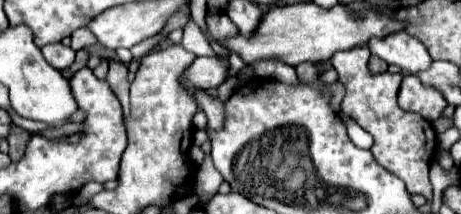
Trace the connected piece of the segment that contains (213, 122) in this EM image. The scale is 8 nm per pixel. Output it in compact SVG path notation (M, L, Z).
M190 88L190 90L194 92L194 98L196 98L198 106L208 116L208 128L212 128L212 130L222 128L222 124L224 124L224 104L204 90L198 90L198 88Z

